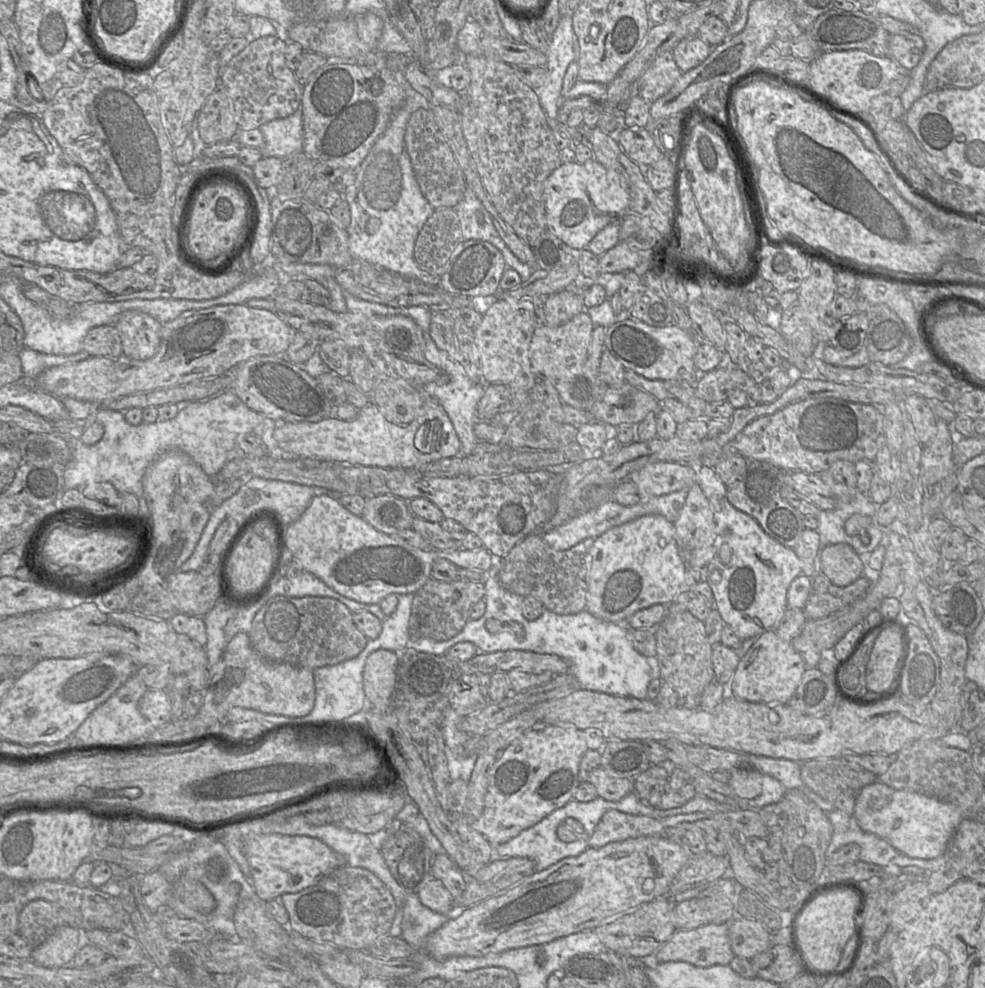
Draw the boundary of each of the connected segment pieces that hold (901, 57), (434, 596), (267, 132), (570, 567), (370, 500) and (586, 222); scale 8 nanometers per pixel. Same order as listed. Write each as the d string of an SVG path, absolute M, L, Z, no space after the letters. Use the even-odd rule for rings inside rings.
M892 34L888 39L888 55L909 71L920 63L925 48L919 34Z
M429 580L414 594L410 630L412 637L424 636L435 641L447 641L459 634L470 619L470 608L485 596L484 583L455 580L452 582Z
M301 106L286 118L269 121L259 127L264 145L263 156L281 160L302 151L303 127Z
M533 533L500 559L499 584L522 597L533 596L558 615L577 614L586 609L586 592L593 538L586 538L568 550L558 551Z
M387 494L365 498L362 518L378 531L396 535L411 528L415 516L409 509L408 501Z
M594 158L584 162L584 163L565 163L561 164L558 168L556 168L546 179L544 183L543 190L543 202L545 206L545 217L546 217L546 229L549 230L553 235L559 238L562 242L564 242L567 246L577 249L584 250L590 241L607 225L616 220L622 220L627 214L634 214L630 212L630 195L627 190L627 186L621 176L613 171L605 168L599 162L597 162Z

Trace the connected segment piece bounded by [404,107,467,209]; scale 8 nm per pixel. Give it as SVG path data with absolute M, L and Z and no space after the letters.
M419 107L411 114L405 129L404 143L415 179L427 201L434 209L453 208L462 200L467 186L463 173L428 108Z

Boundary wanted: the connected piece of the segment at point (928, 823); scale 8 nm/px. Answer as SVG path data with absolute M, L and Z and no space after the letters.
M876 780L859 792L853 815L866 832L888 841L910 858L935 859L945 854L959 823L965 818L957 806L935 797L908 790L897 790Z

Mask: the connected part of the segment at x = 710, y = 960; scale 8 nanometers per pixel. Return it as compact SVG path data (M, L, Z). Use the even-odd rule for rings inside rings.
M708 923L676 932L654 953L657 962L684 961L699 967L729 965L736 956L731 948L728 924Z

